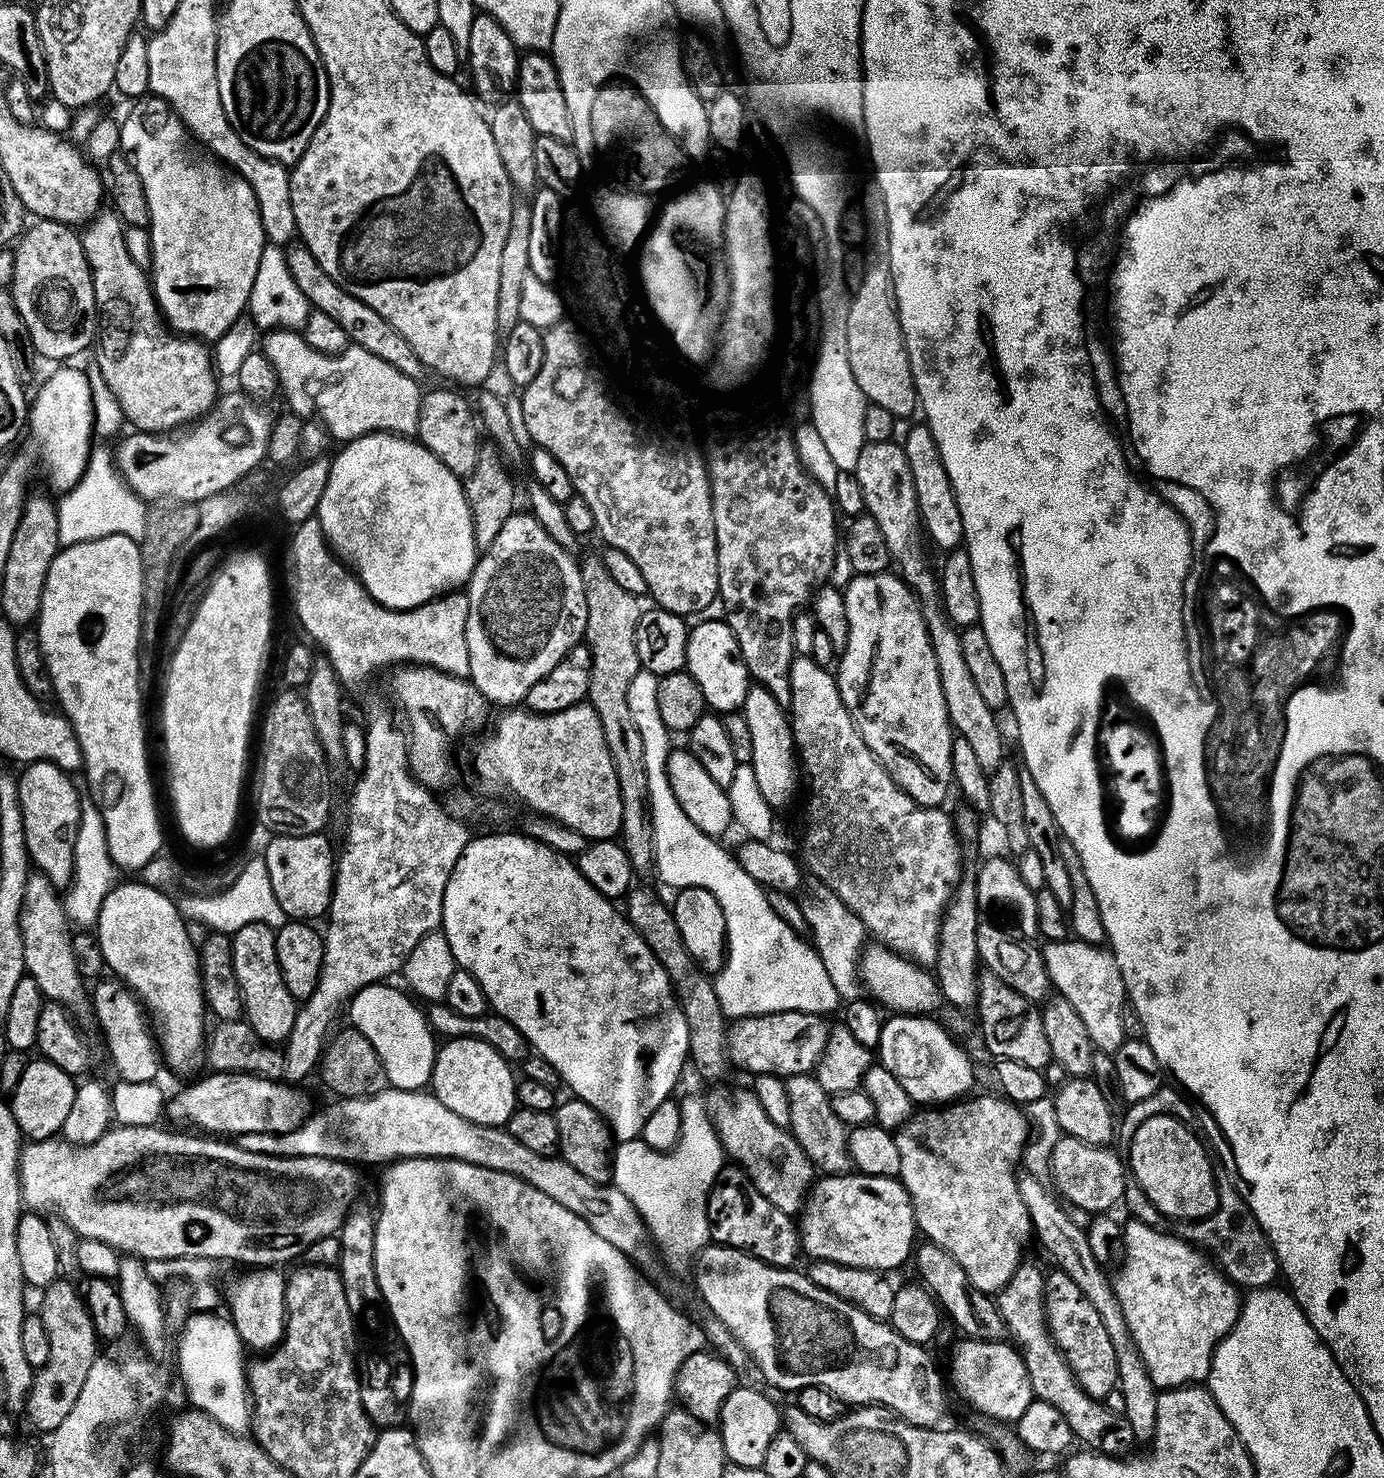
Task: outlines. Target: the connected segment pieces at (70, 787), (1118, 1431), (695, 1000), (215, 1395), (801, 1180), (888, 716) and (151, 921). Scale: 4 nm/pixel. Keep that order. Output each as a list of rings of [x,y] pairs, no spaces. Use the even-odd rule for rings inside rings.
[[[37,760],[23,771],[18,779],[28,856],[37,873],[45,875],[57,889],[67,889],[75,870],[75,836],[80,822],[80,796],[75,790],[73,777],[45,760]]]
[[[1021,1263],[1016,1273],[1006,1282],[1001,1292],[995,1293],[996,1308],[1004,1323],[1007,1339],[1018,1349],[1022,1362],[1026,1366],[1026,1374],[1030,1378],[1033,1397],[1042,1402],[1050,1402],[1070,1422],[1070,1430],[1080,1432],[1088,1440],[1093,1440],[1095,1447],[1105,1456],[1121,1458],[1133,1451],[1132,1444],[1137,1443],[1134,1430],[1123,1415],[1111,1412],[1107,1403],[1095,1400],[1084,1393],[1084,1388],[1076,1380],[1068,1359],[1064,1357],[1059,1346],[1053,1342],[1048,1329],[1048,1319],[1044,1309],[1045,1269],[1036,1264]]]
[[[635,887],[625,897],[624,913],[646,946],[658,958],[662,970],[666,970],[668,981],[672,983],[672,990],[676,993],[676,1001],[680,1004],[682,1014],[686,1018],[686,1026],[690,1030],[691,1063],[696,1063],[700,1076],[704,1080],[720,1082],[730,1069],[730,1055],[728,1053],[728,1033],[730,1031],[729,1017],[724,1015],[722,1002],[718,1002],[718,994],[713,977],[701,968],[690,950],[686,950],[686,942],[682,942],[681,931],[673,918],[671,907],[658,900],[650,891]]]
[[[191,1313],[180,1328],[178,1342],[178,1372],[189,1405],[228,1429],[244,1436],[251,1429],[250,1397],[247,1390],[246,1350],[237,1328],[224,1314]]]
[[[724,1086],[713,1087],[716,1089],[706,1096],[706,1103],[725,1153],[736,1159],[733,1161],[744,1169],[756,1189],[767,1200],[774,1202],[778,1210],[799,1213],[809,1199],[814,1183],[814,1165],[806,1150],[802,1150],[788,1128],[780,1128],[770,1122],[766,1110],[762,1110],[762,1102],[758,1102],[751,1087],[720,1087]]]
[[[891,571],[873,576],[853,575],[848,587],[843,589],[848,641],[846,650],[839,653],[834,668],[836,684],[846,710],[852,716],[856,729],[862,734],[866,746],[884,765],[894,782],[914,802],[923,808],[938,808],[952,788],[952,741],[954,729],[948,720],[946,698],[942,698],[942,682],[938,662],[934,658],[924,614],[913,591]]]
[[[136,882],[136,884],[117,883],[106,894],[102,902],[101,912],[94,925],[95,943],[100,946],[106,963],[112,967],[111,975],[119,978],[140,997],[155,1031],[162,1060],[176,1072],[188,1072],[196,1064],[196,1055],[201,1055],[206,1044],[206,1028],[204,1032],[204,986],[200,983],[200,957],[197,945],[192,945],[192,936],[188,933],[189,925],[181,915],[177,901],[164,893],[163,887]]]

